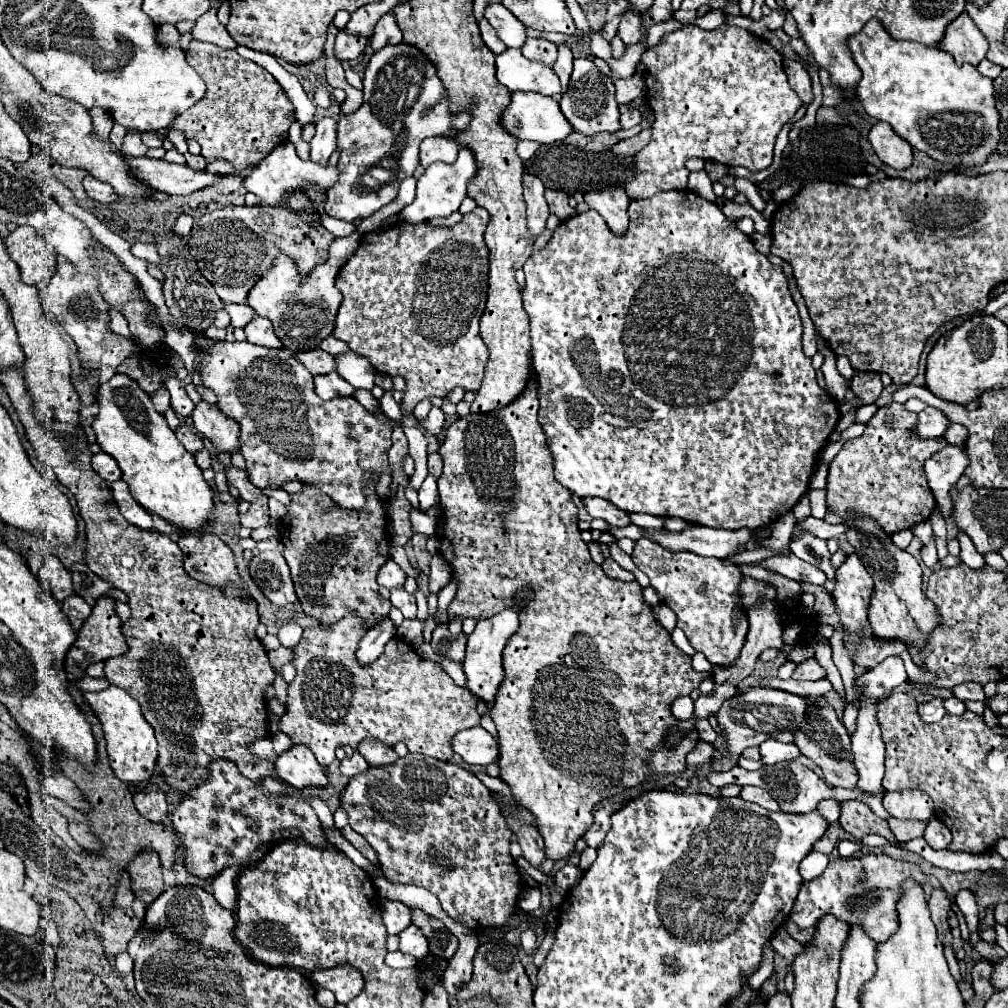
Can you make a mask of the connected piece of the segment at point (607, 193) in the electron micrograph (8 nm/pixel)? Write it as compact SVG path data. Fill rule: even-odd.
M606 187L600 191L588 191L588 195L584 195L584 201L588 203L590 209L598 211L604 221L608 223L608 227L622 235L628 229L628 195L622 187Z

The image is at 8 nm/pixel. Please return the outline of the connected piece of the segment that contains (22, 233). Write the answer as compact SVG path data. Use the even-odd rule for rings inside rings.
M16 227L4 243L10 257L20 267L24 283L38 285L40 281L52 277L58 265L56 249L46 243L46 239L40 239L32 227Z

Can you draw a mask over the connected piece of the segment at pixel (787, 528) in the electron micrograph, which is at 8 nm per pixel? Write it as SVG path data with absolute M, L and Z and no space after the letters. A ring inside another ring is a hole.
M786 513L782 519L778 519L772 525L772 535L764 543L760 543L760 547L772 549L778 555L790 555L790 547L788 545L790 545L790 537L792 537L794 525L796 525L794 515L792 513Z

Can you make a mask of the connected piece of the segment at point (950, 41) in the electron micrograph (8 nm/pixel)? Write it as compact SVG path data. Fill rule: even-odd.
M962 13L960 19L954 19L946 27L944 41L938 47L952 53L958 65L964 65L964 63L978 65L986 57L988 41L972 23L972 19L966 13Z

